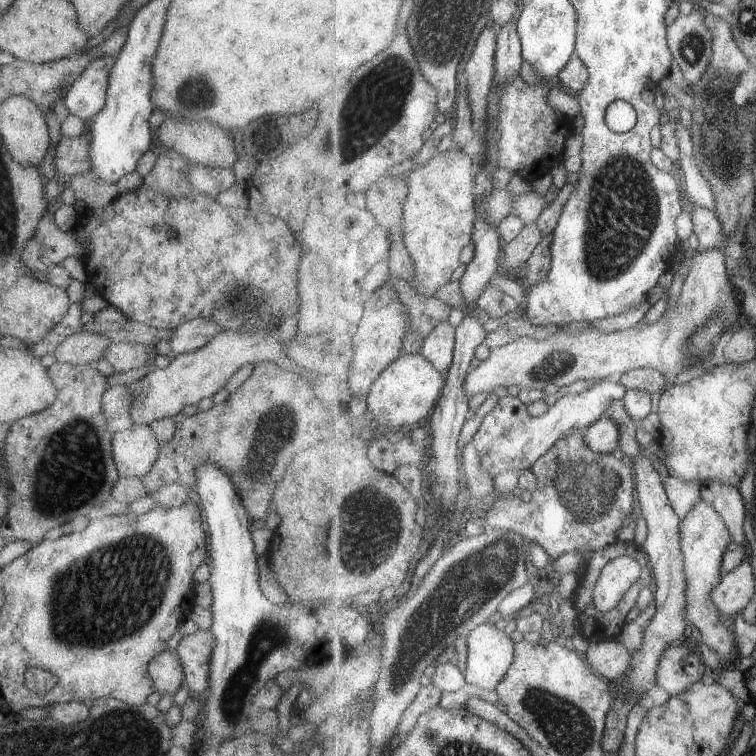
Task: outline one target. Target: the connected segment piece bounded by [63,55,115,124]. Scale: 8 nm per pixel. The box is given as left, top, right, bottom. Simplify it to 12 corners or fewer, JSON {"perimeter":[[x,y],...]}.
{"perimeter":[[114,58],[92,60],[64,94],[85,124],[104,107]]}

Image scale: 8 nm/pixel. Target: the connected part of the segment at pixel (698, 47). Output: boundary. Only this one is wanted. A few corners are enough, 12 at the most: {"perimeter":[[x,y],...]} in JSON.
{"perimeter":[[695,7],[668,26],[668,43],[686,85],[713,56],[707,13]]}

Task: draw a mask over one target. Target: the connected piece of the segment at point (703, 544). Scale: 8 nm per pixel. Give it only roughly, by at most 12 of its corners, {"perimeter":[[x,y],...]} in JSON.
{"perimeter":[[701,499],[680,523],[687,576],[685,618],[719,667],[741,657],[711,590],[732,541]]}

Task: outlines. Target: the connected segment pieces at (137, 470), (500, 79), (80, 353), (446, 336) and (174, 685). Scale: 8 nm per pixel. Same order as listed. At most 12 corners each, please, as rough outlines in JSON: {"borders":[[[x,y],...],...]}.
{"borders":[[[148,425],[111,436],[118,477],[141,479],[159,459]],[[516,21],[498,31],[495,82],[519,76],[522,42]],[[89,332],[67,336],[53,352],[57,364],[94,364],[108,338]],[[443,320],[420,351],[439,371],[454,366],[456,328]],[[175,652],[156,654],[147,664],[153,692],[178,695],[183,670]]]}

